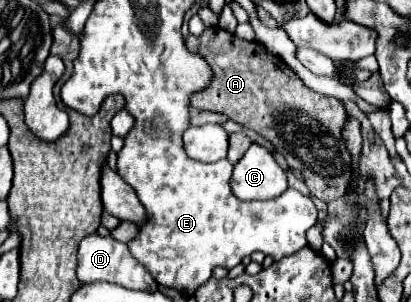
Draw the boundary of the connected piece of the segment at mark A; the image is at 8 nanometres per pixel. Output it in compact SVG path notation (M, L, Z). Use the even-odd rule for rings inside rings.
M218 26L206 28L202 36L190 34L186 48L200 54L212 68L208 88L194 92L190 106L226 114L234 122L264 136L286 158L288 166L304 176L304 184L314 198L330 202L348 192L352 182L352 156L348 156L342 138L344 120L348 118L342 100L306 88L280 56L270 54L260 42L240 40ZM314 122L318 124L318 132L312 128ZM326 140L336 144L330 146Z

